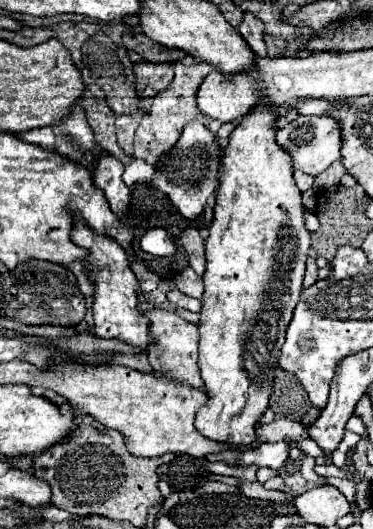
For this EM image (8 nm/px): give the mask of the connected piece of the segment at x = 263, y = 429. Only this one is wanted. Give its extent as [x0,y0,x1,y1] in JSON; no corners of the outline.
[256,418,308,460]

